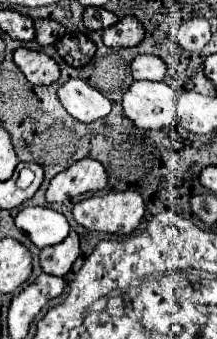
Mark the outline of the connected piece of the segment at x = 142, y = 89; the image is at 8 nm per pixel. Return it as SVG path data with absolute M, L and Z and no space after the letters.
M133 81L123 93L123 111L141 129L165 129L175 125L175 103L179 93L165 81Z

